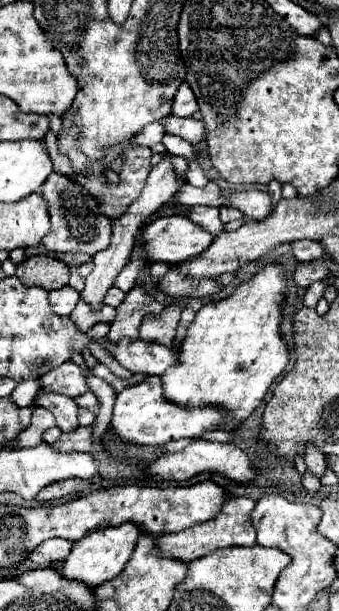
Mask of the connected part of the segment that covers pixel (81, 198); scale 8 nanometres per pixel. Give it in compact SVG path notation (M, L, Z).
M51 174L45 180L45 186L41 186L41 196L45 196L49 204L51 214L51 232L43 238L43 246L51 252L83 252L83 254L97 254L99 250L105 250L109 246L111 236L111 222L99 214L97 200L77 186L67 176Z

